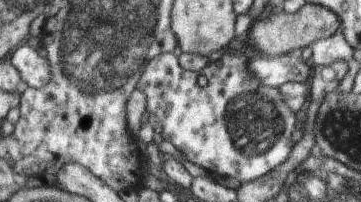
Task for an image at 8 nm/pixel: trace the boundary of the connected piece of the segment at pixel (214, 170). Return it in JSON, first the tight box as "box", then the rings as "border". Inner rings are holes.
{"box":[138,52,296,184],"border":[[[178,52],[154,57],[142,73],[138,90],[147,98],[147,111],[157,115],[162,123],[165,141],[178,148],[186,159],[204,168],[213,177],[233,177],[242,184],[273,172],[292,152],[292,131],[296,117],[285,105],[280,89],[260,86],[247,69],[247,59],[242,55],[228,55],[215,63],[208,63],[201,71],[186,71],[178,62]]]}

